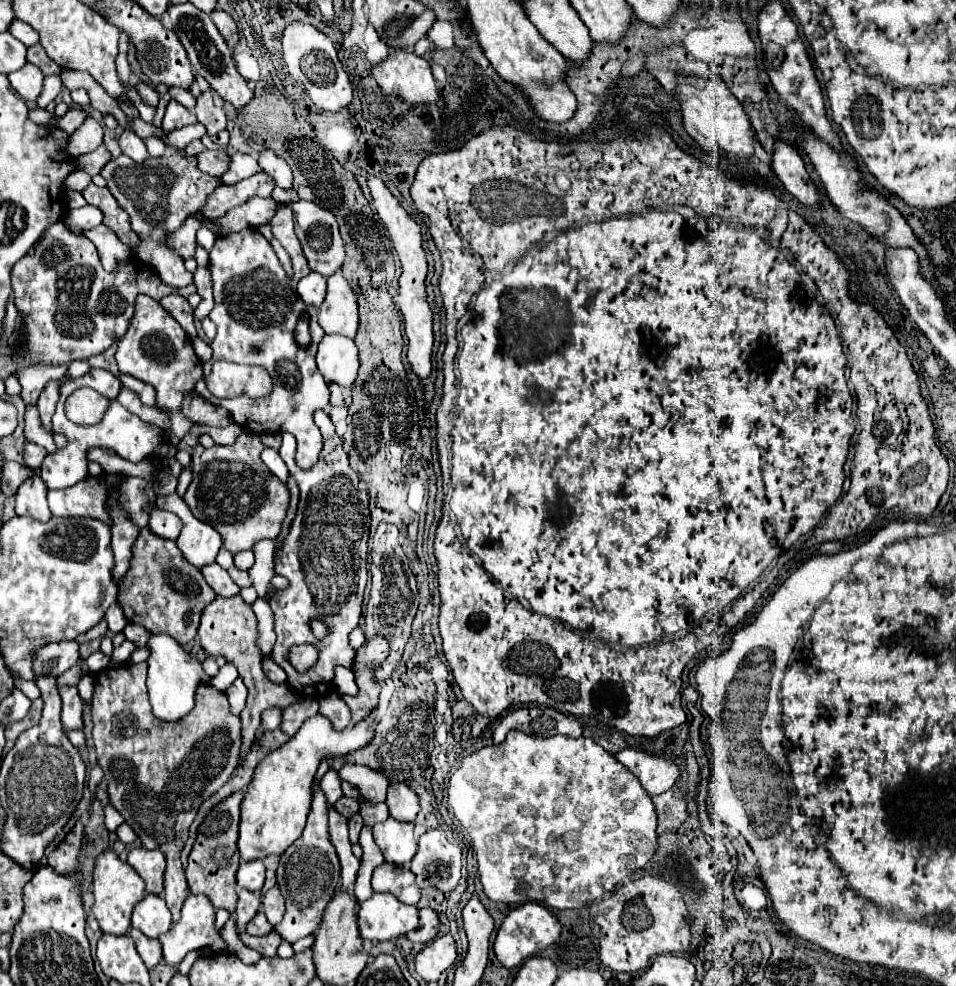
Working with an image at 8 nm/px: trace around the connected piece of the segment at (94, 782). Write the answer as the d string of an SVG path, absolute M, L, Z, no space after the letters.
M97 765L97 767L93 767L93 769L89 771L89 791L91 791L91 801L95 801L95 789L97 789L97 785L101 783L101 779L103 779L103 771L101 771L101 767Z

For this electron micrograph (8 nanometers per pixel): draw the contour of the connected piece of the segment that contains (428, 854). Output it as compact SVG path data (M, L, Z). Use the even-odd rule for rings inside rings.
M429 829L419 837L419 849L409 869L439 891L453 891L461 877L461 861L463 849L453 831Z

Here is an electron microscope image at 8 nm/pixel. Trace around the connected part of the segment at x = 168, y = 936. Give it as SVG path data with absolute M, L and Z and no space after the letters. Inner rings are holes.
M189 895L185 899L185 903L183 903L183 911L181 913L183 913L181 921L175 923L165 935L159 937L159 941L163 945L163 959L169 965L177 967L189 951L203 949L203 947L211 947L215 953L227 951L227 943L223 941L223 937L219 935L219 931L215 927L215 907L207 899L207 895Z

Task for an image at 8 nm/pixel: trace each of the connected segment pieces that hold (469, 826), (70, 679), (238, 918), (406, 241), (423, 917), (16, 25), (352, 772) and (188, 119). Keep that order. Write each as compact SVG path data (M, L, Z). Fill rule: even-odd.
M511 731L501 745L467 755L449 779L447 801L477 851L479 877L489 899L537 901L551 909L581 909L613 891L657 851L657 815L639 779L593 739L553 735L549 739Z
M73 665L71 669L67 669L65 673L61 673L57 677L59 685L77 685L81 679L81 665Z
M239 889L239 903L235 909L235 923L237 923L239 931L245 931L245 925L253 919L253 915L259 911L259 907L261 907L259 895L245 891L245 889Z
M369 177L369 189L373 195L373 205L381 217L381 221L385 223L387 231L389 231L389 239L393 241L393 247L399 253L399 261L401 261L401 277L399 277L399 311L403 315L405 321L405 333L409 339L409 363L413 367L413 371L417 373L417 377L425 379L432 372L431 353L433 349L433 312L429 309L427 303L427 291L425 291L425 277L427 277L427 259L425 259L425 251L421 247L421 225L411 219L405 209L397 203L397 199L389 193L389 189L385 187L385 183L379 177Z
M419 909L419 927L409 931L407 939L413 943L429 943L439 931L439 917L433 909Z
M13 19L13 23L9 25L9 33L11 33L15 39L19 39L23 45L27 45L27 47L39 43L37 31L33 31L33 27L29 27L27 23L23 23L23 21L19 21L19 19Z
M345 765L341 771L339 771L339 777L349 781L353 787L359 789L359 799L361 801L369 801L369 803L379 803L385 799L385 793L387 793L387 787L389 787L389 781L385 775L381 775L379 771L373 771L369 767L363 767L363 765Z
M171 99L169 105L167 105L167 111L165 111L165 117L163 117L163 125L161 125L163 131L169 133L169 131L185 127L189 123L197 123L195 113L189 111L189 109L185 109L181 103L177 103L177 101Z

